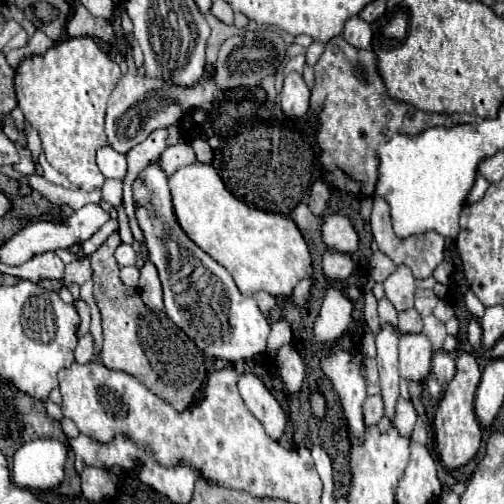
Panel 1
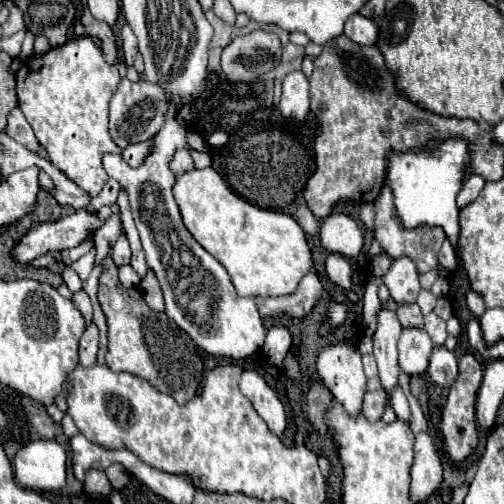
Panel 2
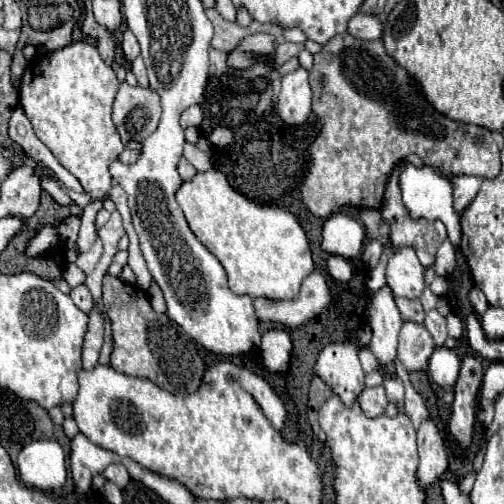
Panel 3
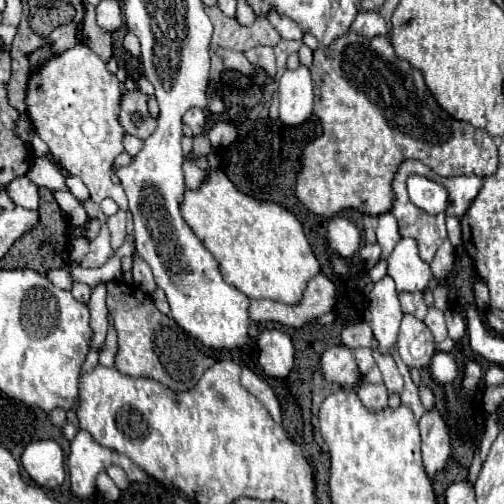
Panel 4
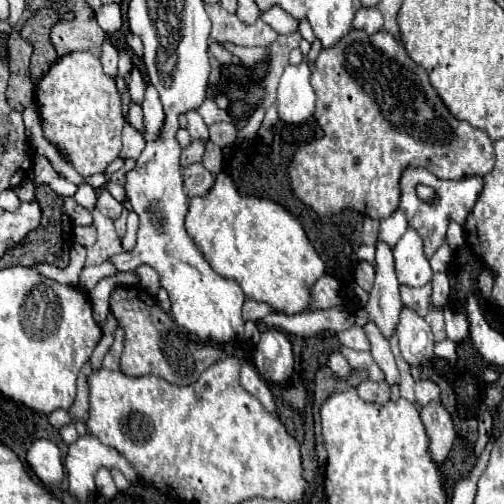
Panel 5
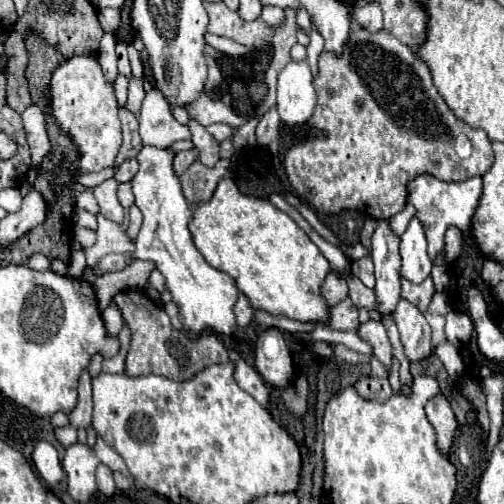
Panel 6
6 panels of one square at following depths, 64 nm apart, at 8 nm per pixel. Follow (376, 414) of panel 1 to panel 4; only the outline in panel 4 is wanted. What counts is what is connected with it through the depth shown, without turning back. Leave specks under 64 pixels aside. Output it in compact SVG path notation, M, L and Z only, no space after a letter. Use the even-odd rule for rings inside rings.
M364 382L362 386L356 388L356 392L366 408L386 408L388 404L388 390L384 384Z

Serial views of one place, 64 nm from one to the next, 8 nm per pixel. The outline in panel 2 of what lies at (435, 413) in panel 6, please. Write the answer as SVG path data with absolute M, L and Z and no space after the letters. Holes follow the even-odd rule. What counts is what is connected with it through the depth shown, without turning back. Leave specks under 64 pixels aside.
M420 432L414 444L414 466L412 466L412 500L422 502L426 496L440 490L442 482L442 460L432 434Z

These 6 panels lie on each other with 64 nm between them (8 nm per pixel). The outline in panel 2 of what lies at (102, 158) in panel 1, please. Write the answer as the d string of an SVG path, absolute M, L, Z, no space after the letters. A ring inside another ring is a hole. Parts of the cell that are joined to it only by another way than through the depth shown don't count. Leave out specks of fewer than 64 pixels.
M168 102L164 126L156 136L152 136L152 152L138 168L128 166L120 154L104 156L102 164L106 174L116 178L128 192L132 216L146 254L146 264L156 274L164 292L166 316L174 320L208 354L246 358L262 348L266 328L258 314L256 300L240 298L236 294L226 268L194 240L182 222L180 208L172 196L176 174L168 166L174 152L186 146L186 130L176 122L176 110L176 104Z

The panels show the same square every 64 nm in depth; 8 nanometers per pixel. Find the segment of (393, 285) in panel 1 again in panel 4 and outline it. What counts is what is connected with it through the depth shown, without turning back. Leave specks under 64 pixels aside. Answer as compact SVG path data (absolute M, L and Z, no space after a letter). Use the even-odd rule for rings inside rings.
M402 238L388 258L388 274L394 278L398 292L420 292L432 280L430 266L418 254L414 238Z

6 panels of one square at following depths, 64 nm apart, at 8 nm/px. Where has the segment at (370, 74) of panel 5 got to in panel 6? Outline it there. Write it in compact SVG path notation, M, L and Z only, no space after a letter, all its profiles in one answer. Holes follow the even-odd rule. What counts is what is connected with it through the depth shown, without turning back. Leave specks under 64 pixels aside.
M356 30L346 42L340 58L324 52L320 56L320 74L314 78L314 86L318 104L308 120L308 127L318 128L328 136L310 138L292 146L286 152L284 170L294 192L316 212L334 214L350 208L366 212L376 220L388 220L404 210L408 184L416 176L430 174L446 182L464 182L482 176L492 166L494 152L486 132L474 130L454 116L438 94L426 62L386 30Z

